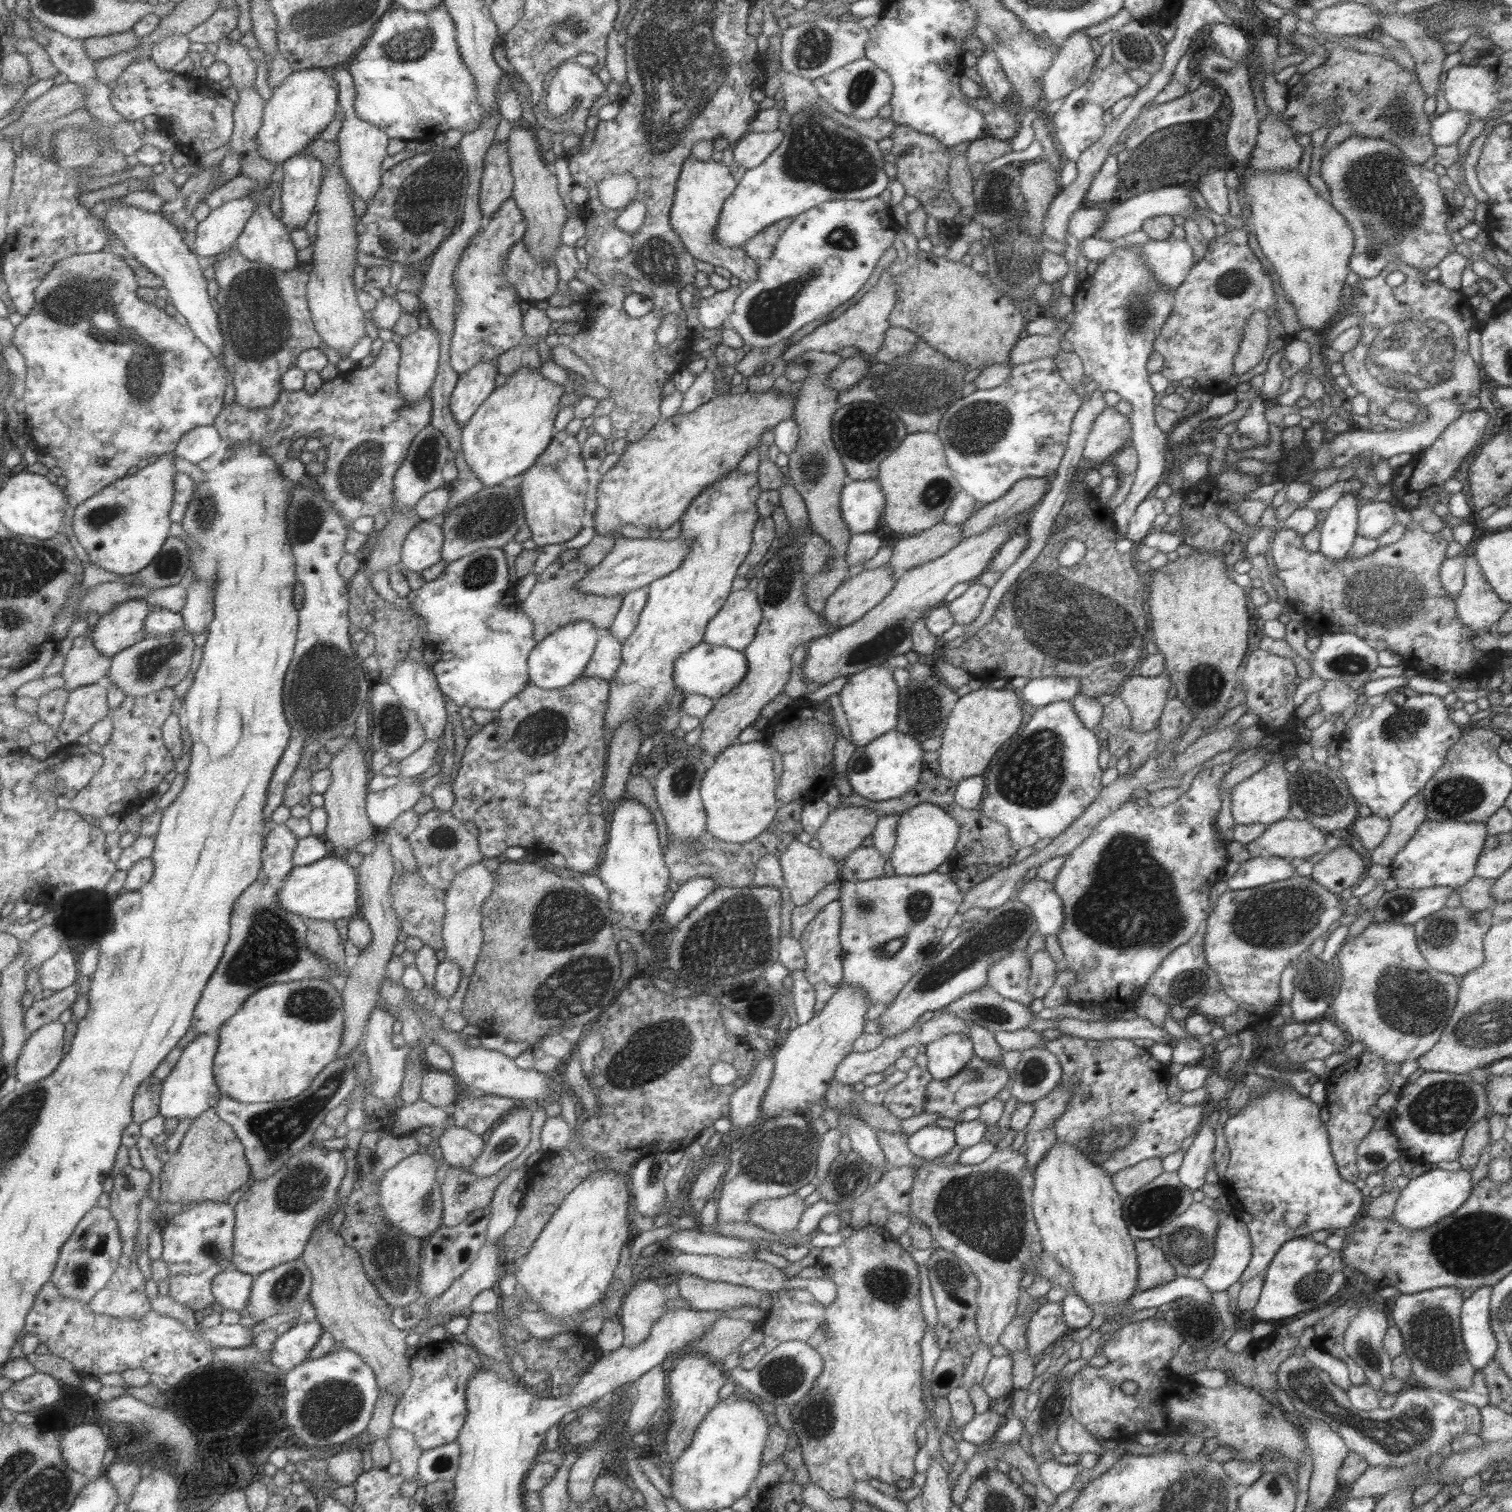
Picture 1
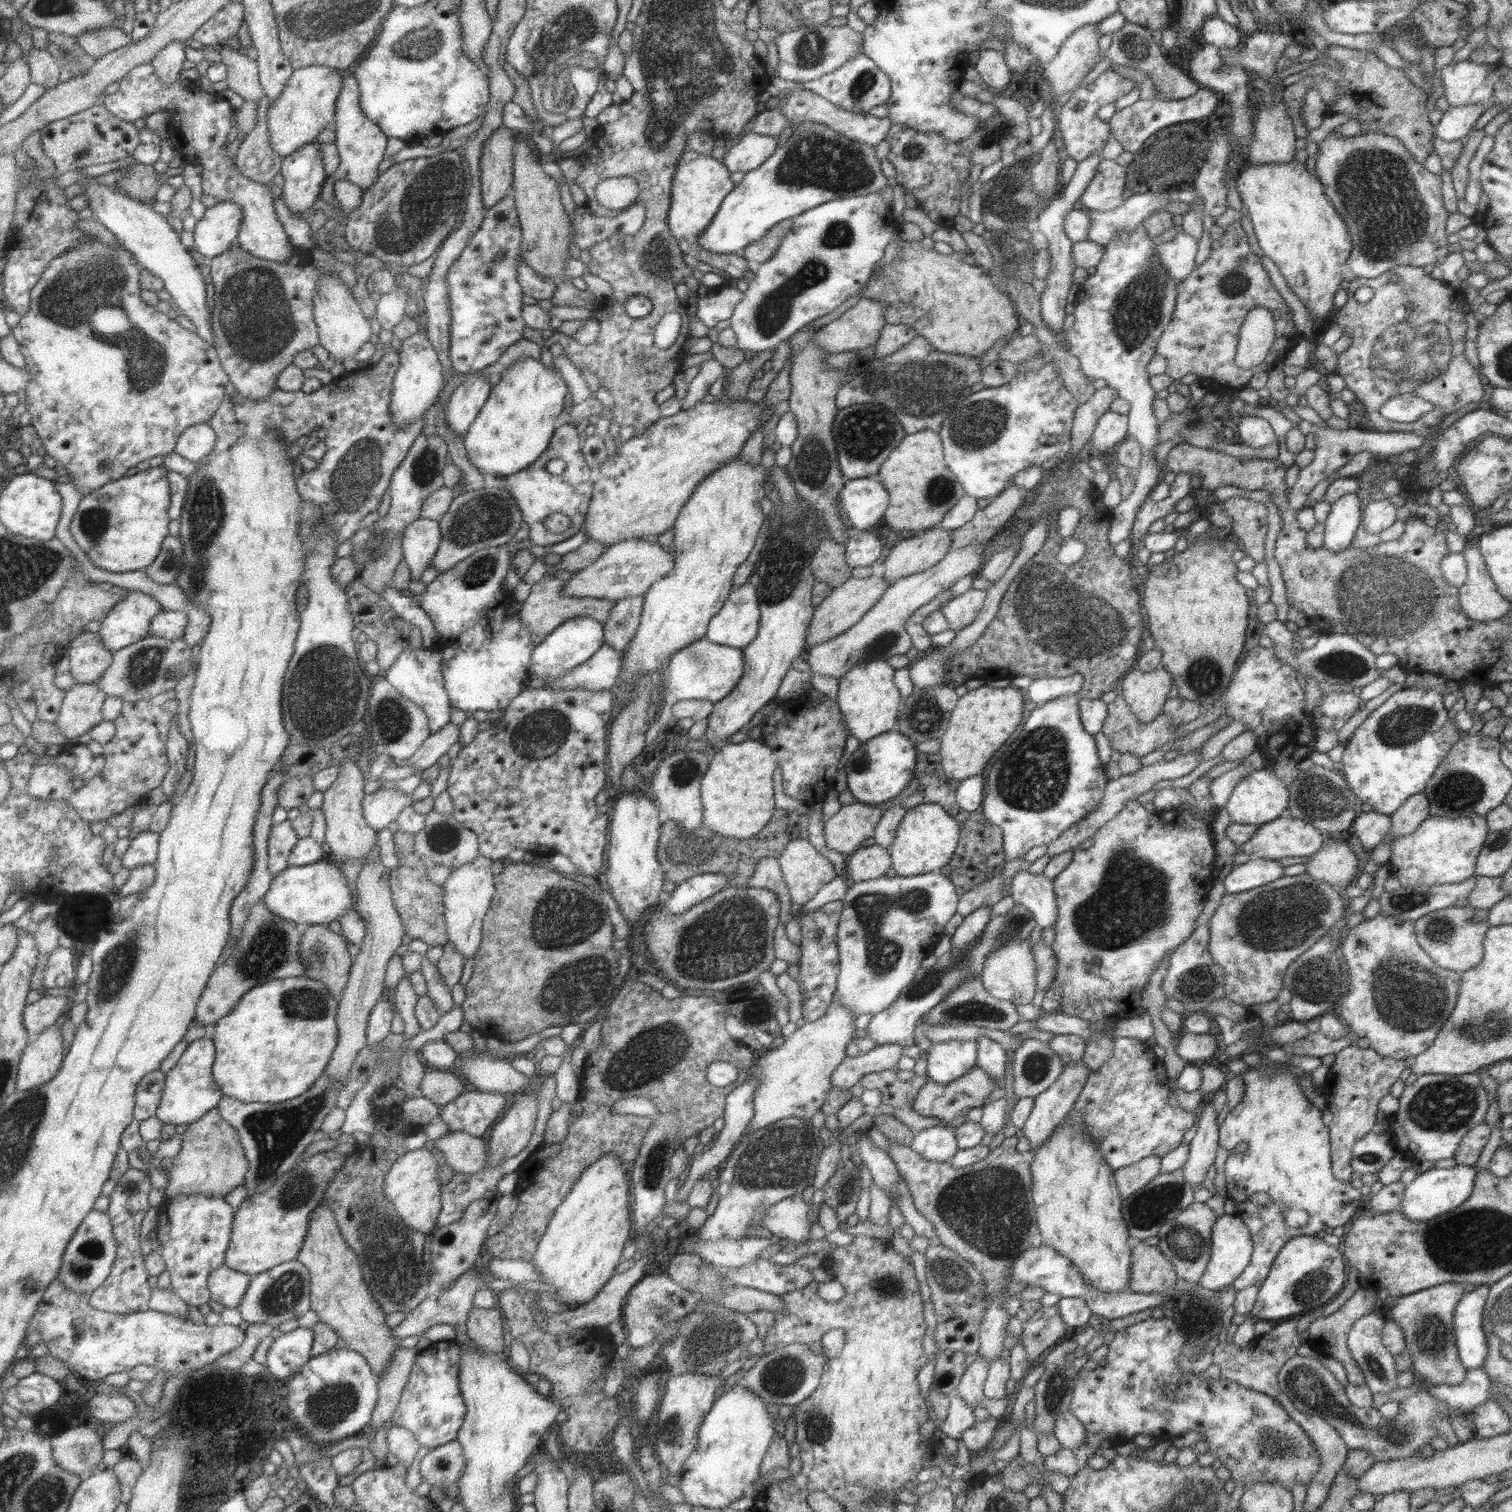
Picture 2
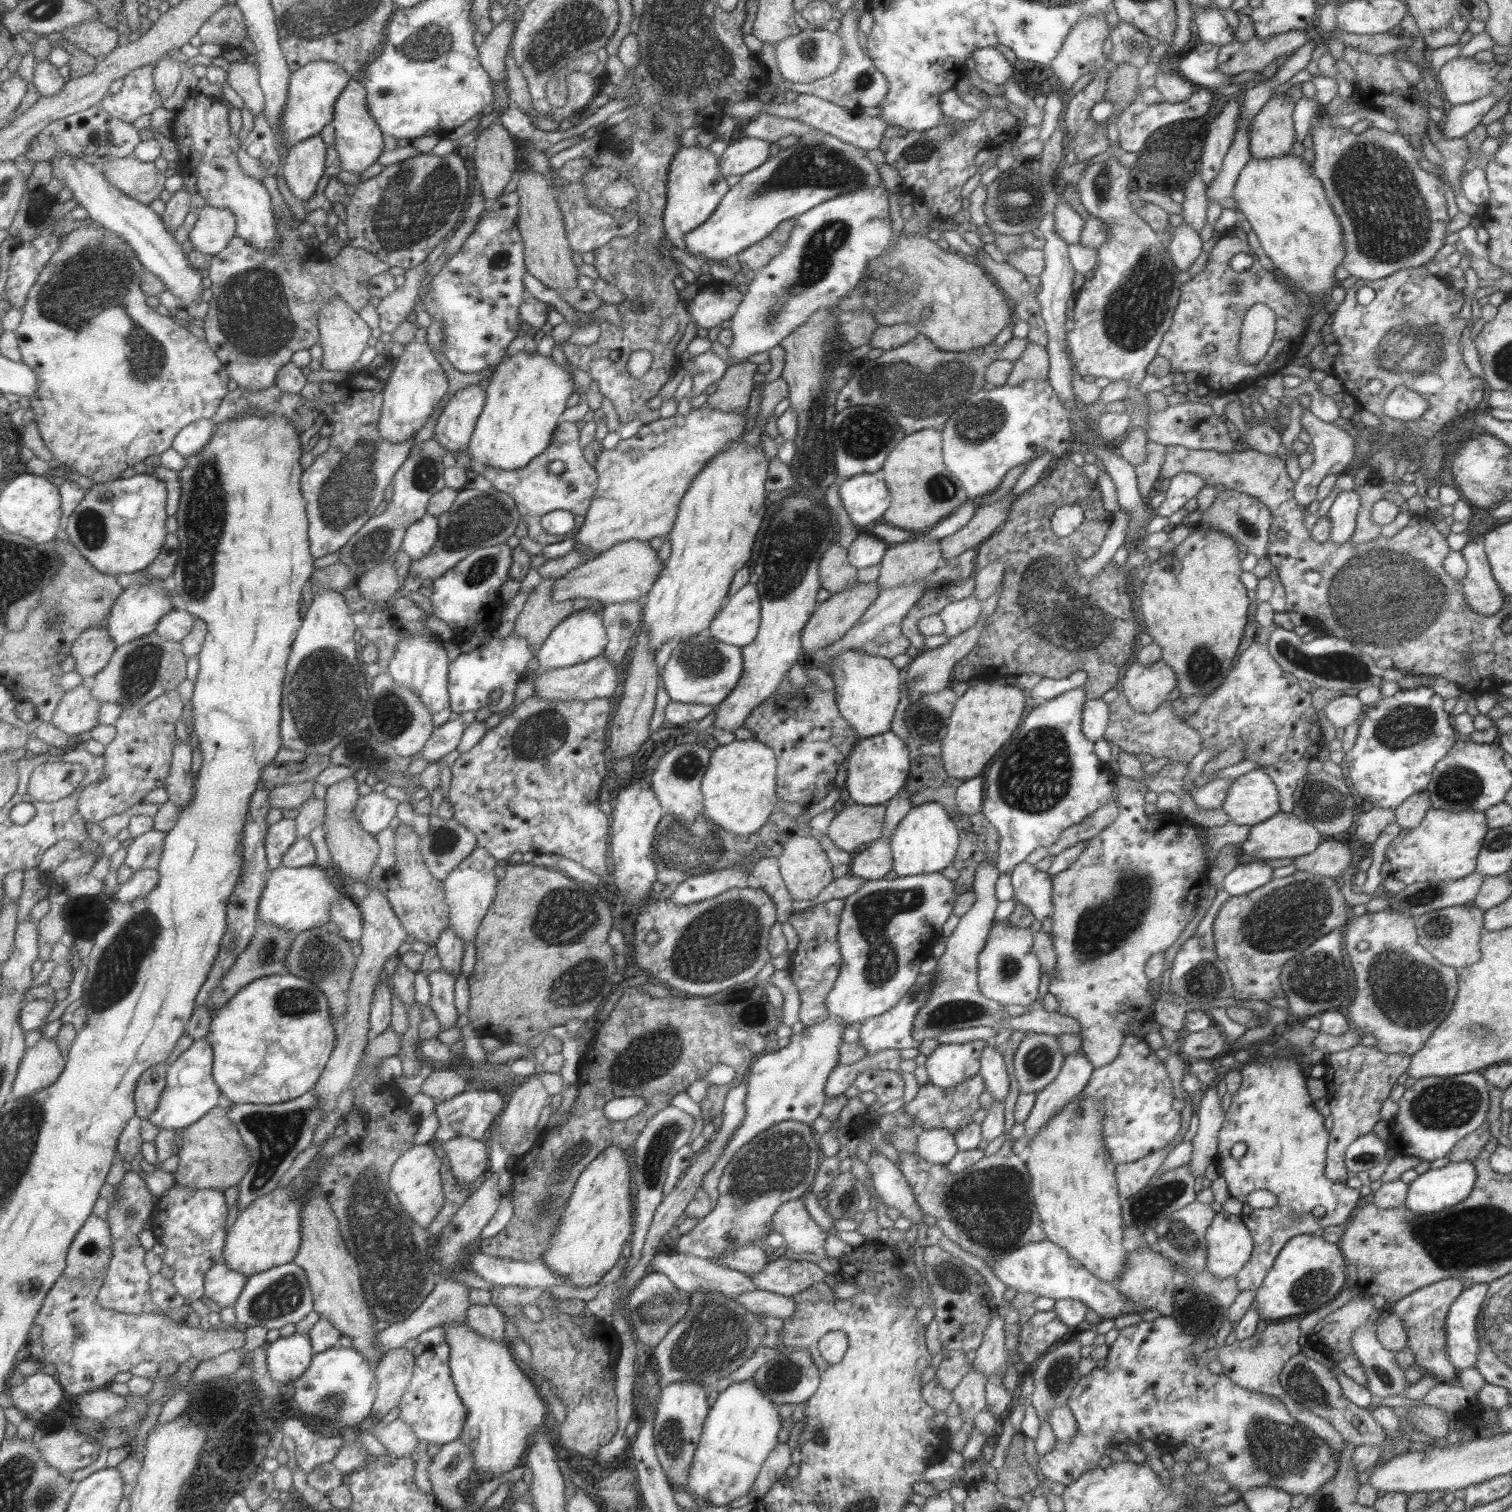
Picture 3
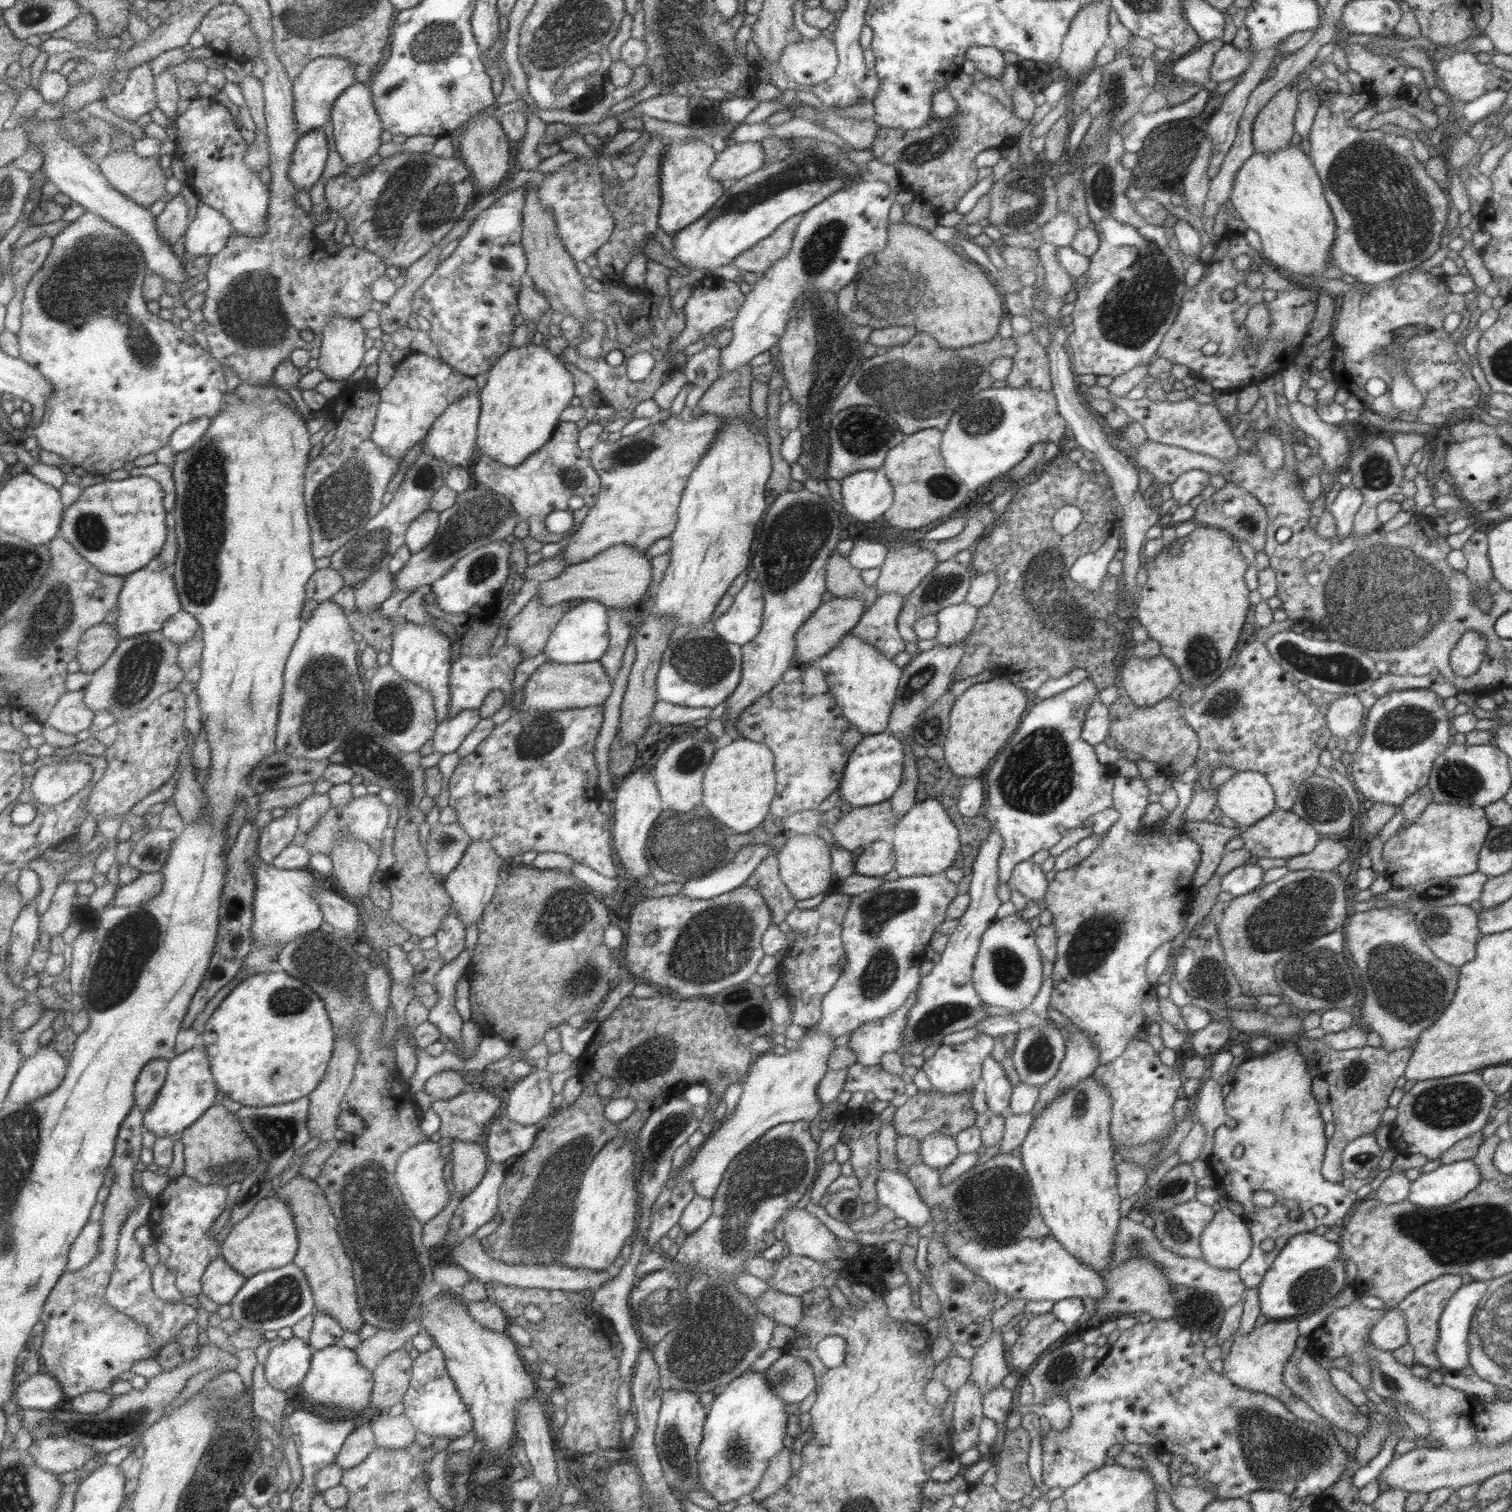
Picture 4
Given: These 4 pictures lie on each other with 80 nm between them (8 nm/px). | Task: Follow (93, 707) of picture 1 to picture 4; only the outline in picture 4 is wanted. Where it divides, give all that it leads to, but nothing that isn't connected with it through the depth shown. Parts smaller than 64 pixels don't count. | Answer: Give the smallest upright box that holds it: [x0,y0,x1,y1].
[47,689,96,735]

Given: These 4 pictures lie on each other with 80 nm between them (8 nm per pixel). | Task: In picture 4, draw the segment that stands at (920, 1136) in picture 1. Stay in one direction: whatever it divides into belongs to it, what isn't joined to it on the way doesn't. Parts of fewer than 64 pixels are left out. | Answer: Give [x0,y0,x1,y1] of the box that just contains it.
[919,1134,960,1171]

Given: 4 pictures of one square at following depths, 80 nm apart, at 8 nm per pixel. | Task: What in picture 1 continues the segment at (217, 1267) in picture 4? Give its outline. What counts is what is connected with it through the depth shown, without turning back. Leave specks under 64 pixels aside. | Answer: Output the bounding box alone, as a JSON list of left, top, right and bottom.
[213,1268,255,1315]

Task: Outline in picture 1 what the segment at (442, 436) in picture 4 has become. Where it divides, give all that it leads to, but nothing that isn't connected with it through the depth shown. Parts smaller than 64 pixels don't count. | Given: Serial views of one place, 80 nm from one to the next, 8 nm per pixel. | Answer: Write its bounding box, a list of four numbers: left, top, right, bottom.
[449,360,495,426]

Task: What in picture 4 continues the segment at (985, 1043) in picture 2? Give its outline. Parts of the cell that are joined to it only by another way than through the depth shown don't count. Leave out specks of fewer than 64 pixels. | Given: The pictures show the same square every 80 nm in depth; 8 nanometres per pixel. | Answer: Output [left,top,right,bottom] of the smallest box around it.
[980,1054,1012,1114]

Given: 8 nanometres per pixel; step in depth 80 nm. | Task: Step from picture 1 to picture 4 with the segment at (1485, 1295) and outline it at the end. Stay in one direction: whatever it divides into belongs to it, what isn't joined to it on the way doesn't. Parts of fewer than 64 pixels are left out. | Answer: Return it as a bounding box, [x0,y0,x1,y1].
[1434,1281,1488,1373]

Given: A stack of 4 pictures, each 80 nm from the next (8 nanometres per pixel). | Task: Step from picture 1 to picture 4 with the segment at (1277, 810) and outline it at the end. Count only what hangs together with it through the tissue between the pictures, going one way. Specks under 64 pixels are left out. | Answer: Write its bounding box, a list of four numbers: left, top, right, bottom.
[1216,770,1275,828]

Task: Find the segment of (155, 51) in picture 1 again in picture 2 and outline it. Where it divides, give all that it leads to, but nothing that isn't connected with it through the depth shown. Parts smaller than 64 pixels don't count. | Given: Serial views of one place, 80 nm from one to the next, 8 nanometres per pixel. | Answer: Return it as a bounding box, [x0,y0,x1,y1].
[152,40,189,85]

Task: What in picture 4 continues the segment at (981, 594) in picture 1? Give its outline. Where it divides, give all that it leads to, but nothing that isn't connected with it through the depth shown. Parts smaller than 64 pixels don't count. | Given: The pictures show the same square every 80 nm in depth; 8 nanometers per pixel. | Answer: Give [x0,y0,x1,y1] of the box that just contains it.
[934,602,979,646]

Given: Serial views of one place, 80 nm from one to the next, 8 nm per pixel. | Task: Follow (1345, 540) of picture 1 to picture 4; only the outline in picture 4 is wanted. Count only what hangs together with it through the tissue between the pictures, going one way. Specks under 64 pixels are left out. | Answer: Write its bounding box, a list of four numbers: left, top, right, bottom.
[1327,485,1363,538]

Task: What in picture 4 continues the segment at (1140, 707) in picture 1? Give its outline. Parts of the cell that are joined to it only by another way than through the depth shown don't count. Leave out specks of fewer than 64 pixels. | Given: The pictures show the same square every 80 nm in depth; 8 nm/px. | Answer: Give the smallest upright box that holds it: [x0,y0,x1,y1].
[1119,655,1182,707]

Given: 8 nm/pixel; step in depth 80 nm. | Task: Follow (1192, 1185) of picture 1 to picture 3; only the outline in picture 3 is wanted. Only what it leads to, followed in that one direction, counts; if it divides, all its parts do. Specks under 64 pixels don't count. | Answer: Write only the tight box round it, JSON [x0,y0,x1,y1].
[1187,1085,1224,1179]

